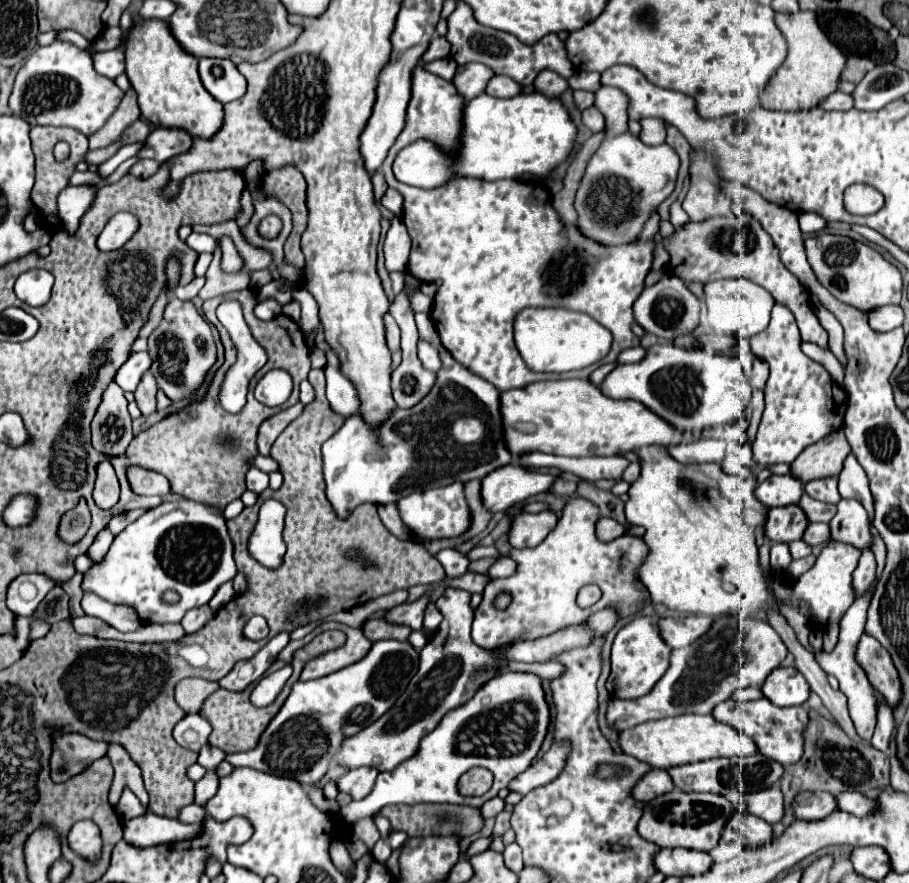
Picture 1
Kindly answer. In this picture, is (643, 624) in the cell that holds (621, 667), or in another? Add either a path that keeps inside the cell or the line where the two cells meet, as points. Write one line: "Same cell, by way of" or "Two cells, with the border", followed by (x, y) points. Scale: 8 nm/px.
Same cell, by way of (634, 661)

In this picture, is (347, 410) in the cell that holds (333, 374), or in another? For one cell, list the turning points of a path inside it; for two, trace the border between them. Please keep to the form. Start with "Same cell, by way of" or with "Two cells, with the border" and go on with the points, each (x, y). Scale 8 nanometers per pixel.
Same cell, by way of (348, 401)

